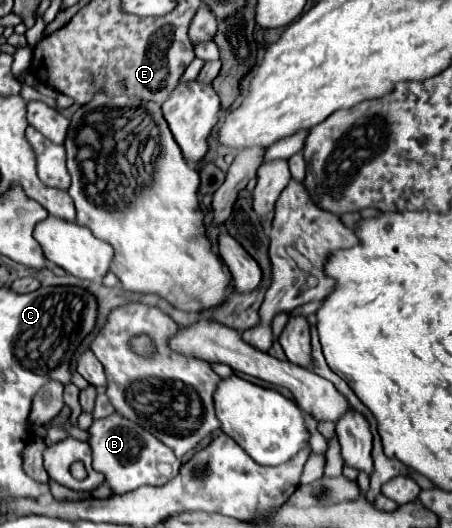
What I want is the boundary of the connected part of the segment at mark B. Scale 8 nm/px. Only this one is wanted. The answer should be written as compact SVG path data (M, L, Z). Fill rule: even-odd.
M116 412L106 418L94 420L88 428L88 434L88 444L92 448L92 468L104 474L106 484L112 488L114 494L124 494L146 484L164 486L178 474L178 468L182 464L182 460L178 460L174 452L156 436Z

